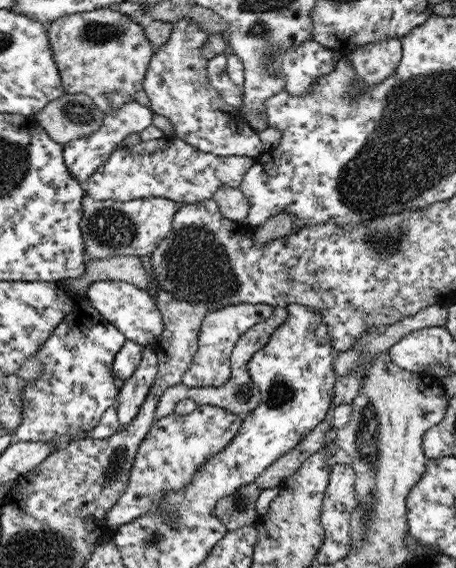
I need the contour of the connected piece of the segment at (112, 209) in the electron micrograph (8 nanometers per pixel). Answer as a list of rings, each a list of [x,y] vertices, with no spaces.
[[[85,193],[81,200],[83,217],[79,221],[84,241],[85,266],[89,259],[107,259],[116,255],[149,255],[171,231],[173,217],[180,209],[177,202],[164,197],[134,200],[96,200]]]

